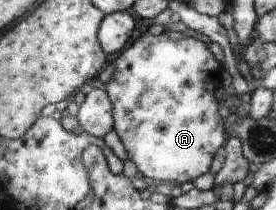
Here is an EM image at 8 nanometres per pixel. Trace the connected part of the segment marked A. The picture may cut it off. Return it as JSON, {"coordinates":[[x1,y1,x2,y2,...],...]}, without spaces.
{"coordinates":[[145,33,137,36,125,51,112,59,113,75,105,84,105,91,112,101,114,130,123,143,128,159,137,166,139,175,156,184,183,185,197,183,201,175,213,171,217,151,225,151,229,133,225,118,221,117,221,100,217,91,225,83,224,69,213,55,213,47,201,39,173,39,163,34]]}

